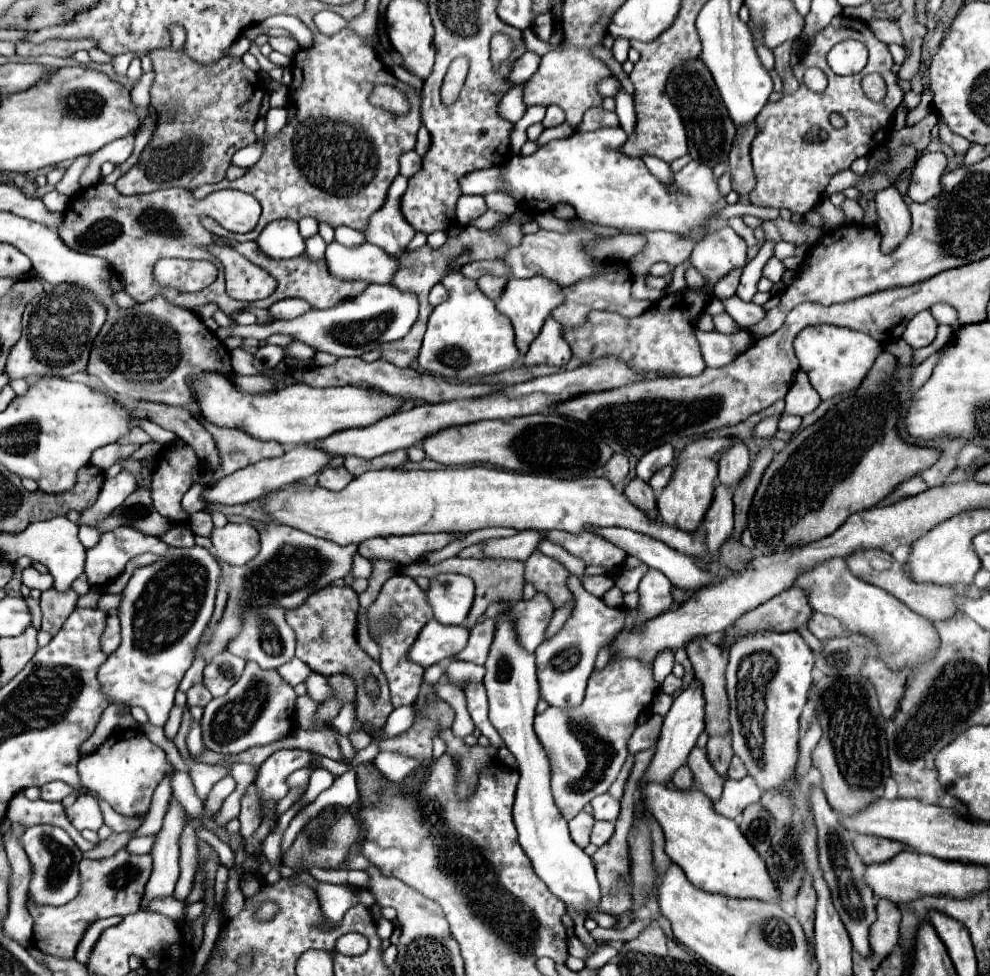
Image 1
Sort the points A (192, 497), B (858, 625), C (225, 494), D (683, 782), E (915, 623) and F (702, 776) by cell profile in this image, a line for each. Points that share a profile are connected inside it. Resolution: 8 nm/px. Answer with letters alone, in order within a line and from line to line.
A
B E
C
D
F

